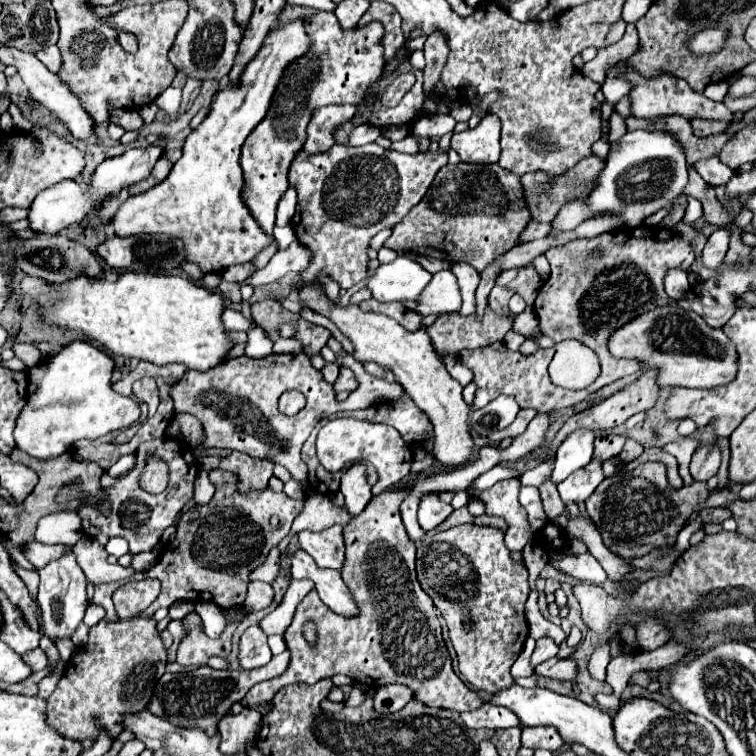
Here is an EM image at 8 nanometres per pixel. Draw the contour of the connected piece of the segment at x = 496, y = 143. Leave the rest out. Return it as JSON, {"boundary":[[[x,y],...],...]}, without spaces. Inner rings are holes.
{"boundary":[[[486,115],[476,129],[452,135],[450,145],[464,163],[498,163],[500,159],[500,119]]]}

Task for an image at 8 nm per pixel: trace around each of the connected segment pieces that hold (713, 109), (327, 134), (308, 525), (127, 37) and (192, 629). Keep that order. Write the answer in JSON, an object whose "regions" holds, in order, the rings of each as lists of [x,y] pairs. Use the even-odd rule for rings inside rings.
{"regions":[[[[618,63],[616,67],[608,69],[608,75],[624,75],[626,79],[630,79],[634,83],[634,89],[630,93],[630,99],[632,99],[632,113],[634,117],[664,117],[664,115],[680,115],[688,121],[692,119],[708,119],[708,121],[726,121],[726,123],[732,123],[734,121],[734,113],[730,109],[726,109],[724,103],[716,103],[716,101],[710,101],[706,99],[704,95],[698,95],[698,93],[692,93],[692,89],[688,89],[686,81],[680,81],[672,75],[662,75],[662,77],[656,77],[656,79],[644,79],[640,77],[638,73],[634,73],[628,63]]],[[[326,105],[312,113],[308,123],[308,139],[304,151],[308,155],[318,155],[334,145],[334,129],[348,123],[356,113],[356,105]]],[[[308,495],[304,511],[290,529],[290,537],[296,537],[300,531],[322,531],[332,525],[348,525],[350,519],[352,515],[344,505],[334,505],[326,495]]],[[[116,29],[118,33],[118,43],[126,49],[126,51],[136,51],[138,45],[136,45],[136,37],[132,37],[132,33],[126,33],[122,29]]],[[[224,609],[226,613],[226,631],[222,633],[220,639],[210,639],[206,637],[206,633],[202,631],[202,619],[196,613],[190,613],[188,617],[184,617],[184,627],[188,629],[188,635],[182,639],[180,647],[178,647],[178,663],[182,667],[188,669],[196,669],[208,663],[210,657],[218,655],[218,657],[228,657],[230,655],[230,637],[234,633],[234,629],[238,627],[238,623],[234,621],[234,615],[242,611],[242,609]]]]}

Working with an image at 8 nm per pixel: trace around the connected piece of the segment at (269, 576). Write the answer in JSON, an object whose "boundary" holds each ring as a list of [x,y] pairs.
{"boundary":[[[275,547],[268,554],[268,561],[264,562],[256,571],[252,571],[252,581],[266,581],[266,583],[274,583],[276,577],[280,575],[280,563],[282,563],[282,553]]]}

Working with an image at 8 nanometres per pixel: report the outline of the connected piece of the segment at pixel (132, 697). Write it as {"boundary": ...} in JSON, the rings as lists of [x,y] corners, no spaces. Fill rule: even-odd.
{"boundary":[[[158,579],[126,581],[112,597],[118,619],[102,619],[98,625],[90,627],[88,643],[78,647],[66,663],[56,691],[48,697],[48,723],[60,729],[64,737],[96,741],[98,733],[104,729],[110,739],[116,739],[124,731],[124,719],[128,715],[148,709],[156,681],[166,671],[168,653],[156,629],[158,623],[152,617],[140,619],[140,611],[148,609],[158,595]]]}

